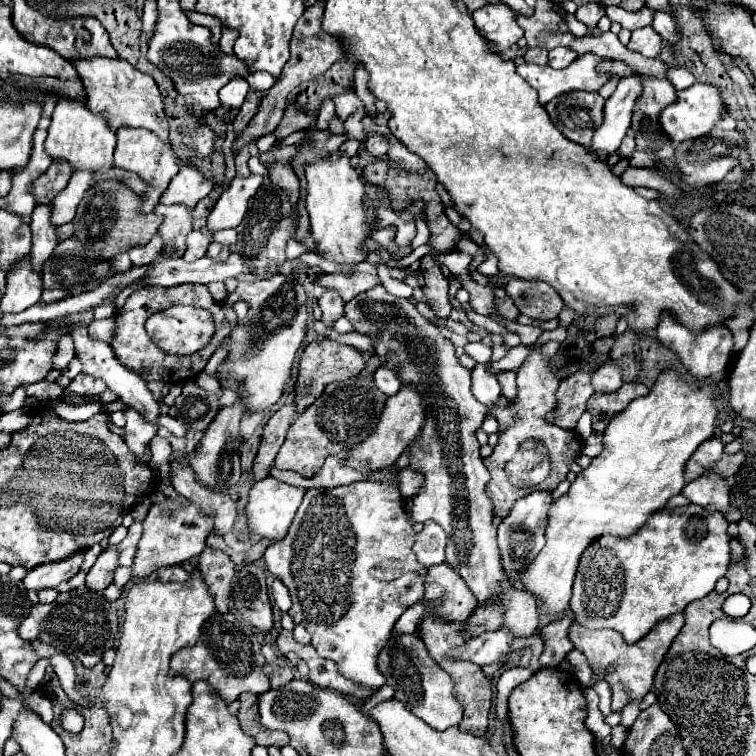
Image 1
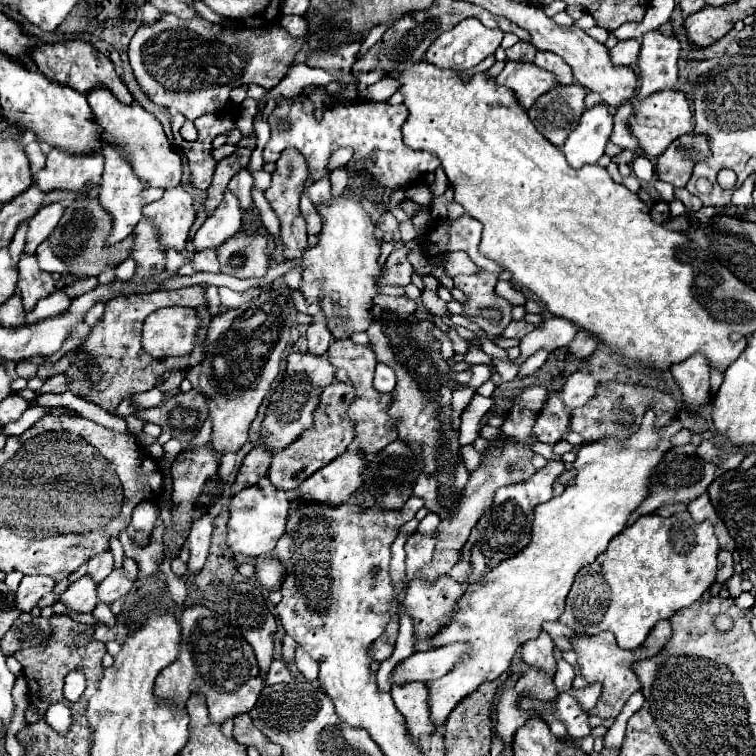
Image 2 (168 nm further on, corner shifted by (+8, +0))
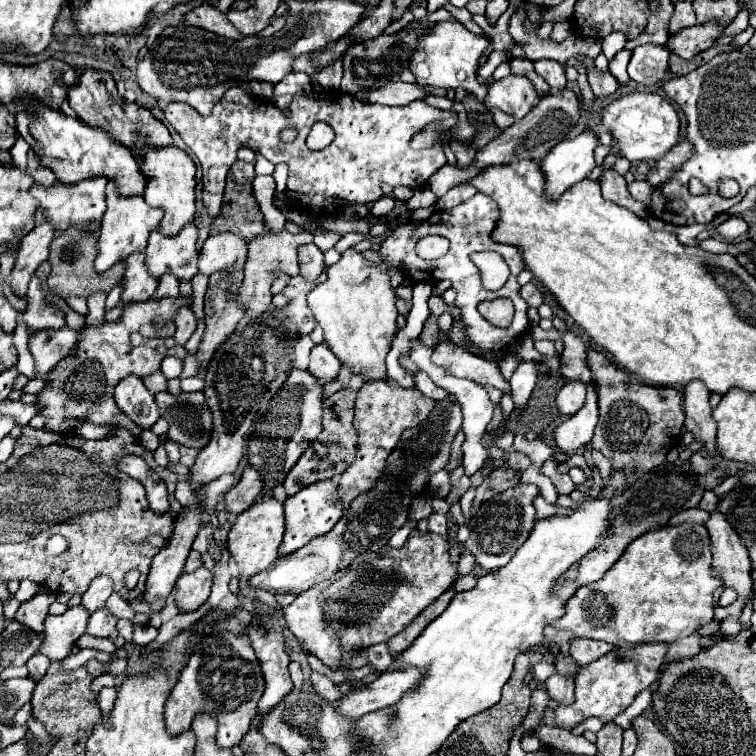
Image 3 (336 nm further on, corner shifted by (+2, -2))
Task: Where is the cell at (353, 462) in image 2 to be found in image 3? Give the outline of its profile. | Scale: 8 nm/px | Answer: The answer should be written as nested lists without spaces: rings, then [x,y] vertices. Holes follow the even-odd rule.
[[[331,478],[331,480],[323,480],[319,484],[311,484],[307,488],[303,488],[303,492],[297,492],[295,496],[289,496],[285,500],[285,536],[283,536],[283,544],[279,548],[279,554],[291,554],[297,548],[305,546],[309,540],[327,534],[343,516],[343,504],[337,498],[337,488],[339,484]]]

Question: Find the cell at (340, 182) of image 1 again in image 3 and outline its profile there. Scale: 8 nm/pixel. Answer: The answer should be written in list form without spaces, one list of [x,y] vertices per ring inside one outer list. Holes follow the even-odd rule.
[[[355,248],[345,250],[341,254],[341,260],[327,268],[327,282],[317,284],[313,292],[307,296],[309,308],[319,326],[323,328],[325,342],[329,344],[329,348],[353,374],[363,374],[367,380],[385,378],[385,356],[391,348],[389,336],[395,334],[395,322],[397,322],[395,300],[397,296],[389,284],[387,270],[383,270],[381,266],[367,266],[367,258]]]

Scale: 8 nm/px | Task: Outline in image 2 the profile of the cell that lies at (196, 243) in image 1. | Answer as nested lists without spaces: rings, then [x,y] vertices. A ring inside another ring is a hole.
[[[167,250],[167,264],[165,264],[165,272],[169,274],[175,274],[179,270],[179,266],[189,258],[189,254],[183,250],[183,252],[177,252],[177,250]]]

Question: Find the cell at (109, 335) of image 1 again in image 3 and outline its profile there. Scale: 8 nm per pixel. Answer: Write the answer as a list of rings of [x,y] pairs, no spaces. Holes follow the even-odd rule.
[[[63,326],[57,330],[39,330],[31,334],[29,352],[35,358],[39,376],[51,372],[63,358],[67,358],[73,352],[79,332],[79,328]]]

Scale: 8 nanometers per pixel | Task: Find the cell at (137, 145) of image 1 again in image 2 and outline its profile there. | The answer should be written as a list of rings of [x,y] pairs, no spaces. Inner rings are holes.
[[[105,144],[103,154],[105,154],[105,170],[103,170],[103,180],[101,180],[101,186],[99,186],[97,200],[113,220],[113,228],[111,228],[109,238],[107,238],[107,244],[115,244],[115,242],[121,242],[123,238],[127,238],[133,232],[133,228],[141,220],[141,208],[149,202],[153,202],[153,200],[159,200],[163,196],[163,190],[141,186],[139,178],[135,176],[133,168],[123,158],[119,148],[115,148],[111,144]]]

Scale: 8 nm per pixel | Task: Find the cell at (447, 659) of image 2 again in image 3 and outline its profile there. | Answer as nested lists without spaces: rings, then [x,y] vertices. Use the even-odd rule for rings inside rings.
[[[405,668],[397,672],[381,674],[373,684],[367,686],[367,692],[355,692],[355,696],[343,696],[339,712],[351,720],[359,720],[363,714],[393,706],[401,700],[403,694],[419,686],[423,672],[419,668]]]

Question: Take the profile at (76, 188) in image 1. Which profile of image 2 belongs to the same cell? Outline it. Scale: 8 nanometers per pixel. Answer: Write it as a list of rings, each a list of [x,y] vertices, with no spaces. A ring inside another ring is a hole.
[[[59,202],[49,204],[41,208],[31,220],[29,220],[29,234],[25,236],[25,254],[35,254],[35,248],[47,240],[47,236],[55,230],[59,218],[63,216],[63,206]]]

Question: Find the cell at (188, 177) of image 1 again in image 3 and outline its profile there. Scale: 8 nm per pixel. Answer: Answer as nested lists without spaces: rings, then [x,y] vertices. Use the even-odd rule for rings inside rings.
[[[185,224],[179,234],[165,236],[161,228],[149,234],[145,248],[147,268],[151,276],[159,278],[163,272],[175,272],[179,280],[191,280],[197,274],[197,226]]]

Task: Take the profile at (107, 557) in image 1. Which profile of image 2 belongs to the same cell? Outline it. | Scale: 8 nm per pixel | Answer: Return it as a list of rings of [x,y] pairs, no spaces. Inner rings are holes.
[[[83,576],[75,584],[71,584],[67,588],[67,592],[61,594],[59,600],[71,612],[77,612],[77,614],[93,612],[93,608],[97,606],[97,586],[95,586],[95,582],[89,576]]]

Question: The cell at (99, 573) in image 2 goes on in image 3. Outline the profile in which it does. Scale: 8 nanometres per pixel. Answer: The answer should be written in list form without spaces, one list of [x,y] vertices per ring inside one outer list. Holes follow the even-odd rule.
[[[101,574],[101,576],[93,578],[93,582],[89,584],[89,588],[83,594],[81,602],[83,602],[83,606],[89,612],[95,612],[95,608],[101,608],[105,604],[105,600],[111,596],[111,592],[113,592],[113,580],[111,580],[111,576]]]

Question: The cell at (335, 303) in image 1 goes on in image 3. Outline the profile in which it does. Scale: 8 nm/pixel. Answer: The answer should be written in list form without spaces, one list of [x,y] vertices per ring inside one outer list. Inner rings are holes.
[[[323,342],[323,344],[317,344],[313,350],[311,350],[311,362],[309,362],[309,370],[311,374],[319,380],[319,384],[327,384],[331,382],[337,372],[341,368],[341,362],[337,360],[337,356],[331,352],[331,348]]]

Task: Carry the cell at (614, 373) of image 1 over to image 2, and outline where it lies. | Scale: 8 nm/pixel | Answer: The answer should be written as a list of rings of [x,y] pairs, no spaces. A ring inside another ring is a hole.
[[[575,372],[567,378],[563,390],[561,390],[561,400],[565,402],[567,408],[579,408],[585,406],[597,390],[597,378],[585,372]]]

